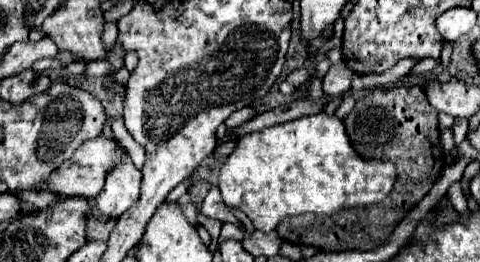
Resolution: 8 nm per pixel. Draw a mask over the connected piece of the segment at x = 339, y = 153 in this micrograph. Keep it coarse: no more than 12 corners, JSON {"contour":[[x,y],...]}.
{"contour":[[325,112],[235,138],[227,206],[271,232],[291,214],[381,202],[391,162]]}

